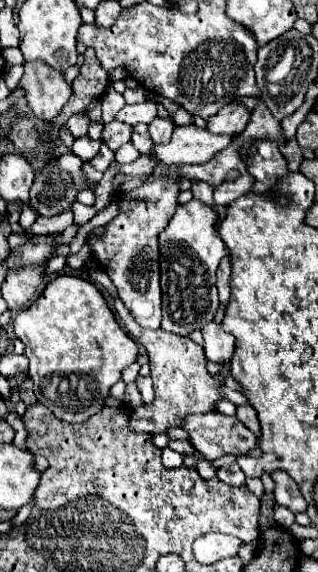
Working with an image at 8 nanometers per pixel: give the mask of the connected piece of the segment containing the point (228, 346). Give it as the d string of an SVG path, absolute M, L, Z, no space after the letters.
M208 323L202 329L204 335L204 351L208 361L214 363L228 363L234 355L234 335L222 331L222 327L218 323Z

